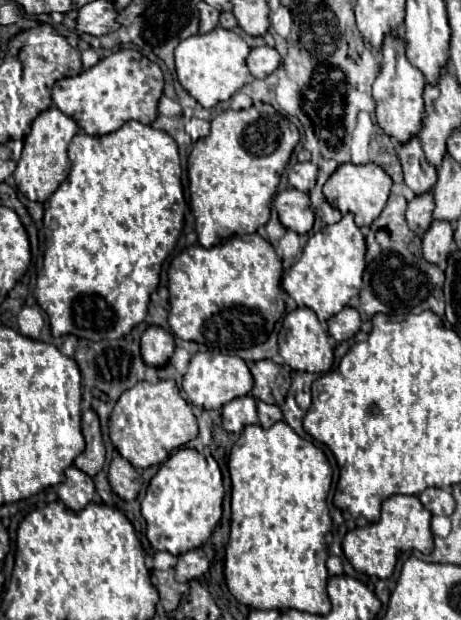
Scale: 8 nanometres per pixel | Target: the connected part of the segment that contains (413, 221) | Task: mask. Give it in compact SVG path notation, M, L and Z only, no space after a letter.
M425 192L419 196L413 196L407 204L407 224L413 232L419 236L425 234L429 228L429 222L433 222L433 194Z

